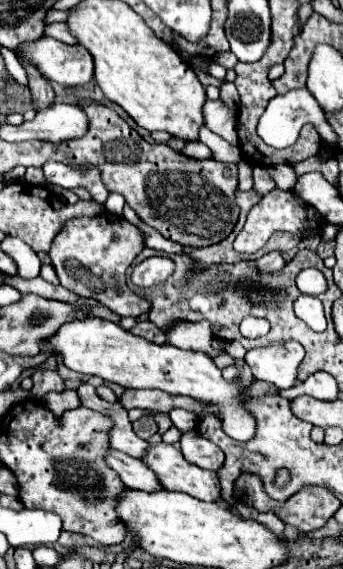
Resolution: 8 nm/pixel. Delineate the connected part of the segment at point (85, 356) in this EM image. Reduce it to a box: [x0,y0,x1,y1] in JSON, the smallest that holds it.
[42,318,256,442]

